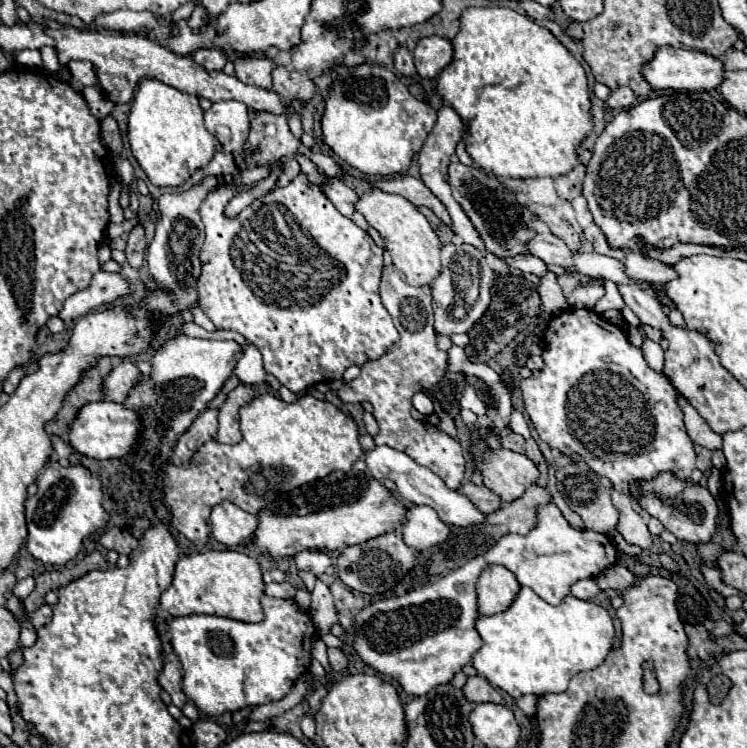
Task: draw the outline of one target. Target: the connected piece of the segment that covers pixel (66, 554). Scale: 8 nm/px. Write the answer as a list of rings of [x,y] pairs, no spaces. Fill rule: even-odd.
[[[51,461],[37,477],[37,487],[39,491],[25,501],[29,531],[25,547],[35,559],[63,567],[77,557],[87,537],[101,533],[109,523],[109,513],[103,507],[101,483],[97,475],[91,475],[89,469],[81,465],[63,467]]]

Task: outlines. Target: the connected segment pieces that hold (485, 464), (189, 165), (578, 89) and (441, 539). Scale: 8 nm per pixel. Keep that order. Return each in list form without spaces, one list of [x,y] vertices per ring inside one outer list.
[[[471,441],[475,467],[483,473],[485,487],[495,491],[505,503],[519,499],[539,477],[537,465],[521,453],[491,449],[483,441]]]
[[[145,79],[139,85],[129,113],[127,137],[133,157],[155,187],[179,187],[215,155],[215,137],[203,125],[199,97],[181,93],[157,79]]]
[[[471,7],[471,9],[465,9],[463,15],[461,15],[461,31],[453,39],[453,49],[455,49],[455,57],[439,73],[437,91],[439,91],[441,99],[447,105],[451,105],[461,115],[465,131],[467,131],[467,141],[465,141],[467,153],[473,157],[473,161],[483,171],[487,171],[491,175],[497,175],[497,177],[511,177],[511,179],[527,179],[527,177],[553,177],[555,179],[555,177],[567,175],[575,165],[579,165],[577,149],[581,147],[585,137],[591,135],[591,131],[593,131],[589,83],[587,83],[587,75],[585,75],[585,69],[581,67],[581,63],[567,51],[567,47],[563,43],[559,43],[555,39],[555,35],[549,29],[539,27],[531,17],[519,15],[513,9],[503,9],[503,7]]]
[[[413,505],[407,511],[407,523],[403,525],[403,541],[417,551],[445,543],[449,527],[439,519],[437,511],[425,505]]]

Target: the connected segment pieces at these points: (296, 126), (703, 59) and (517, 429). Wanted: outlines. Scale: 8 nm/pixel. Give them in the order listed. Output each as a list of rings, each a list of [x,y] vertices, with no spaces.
[[[287,107],[287,111],[289,111],[289,129],[291,129],[291,133],[297,137],[297,139],[301,139],[301,135],[303,135],[303,127],[301,127],[301,119],[299,119],[299,113],[297,111],[293,111],[293,107]]]
[[[661,47],[657,55],[645,65],[643,77],[653,89],[691,89],[691,91],[713,91],[723,83],[723,61],[715,59],[701,51],[687,51],[687,49],[673,49]]]
[[[513,407],[513,411],[511,411],[509,429],[511,429],[513,433],[519,433],[519,435],[529,435],[529,425],[527,425],[527,421],[525,421],[525,415],[523,415],[519,409],[515,409],[515,407]]]

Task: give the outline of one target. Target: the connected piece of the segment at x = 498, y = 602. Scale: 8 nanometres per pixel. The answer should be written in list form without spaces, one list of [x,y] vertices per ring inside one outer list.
[[[501,565],[487,567],[477,581],[479,613],[497,615],[501,611],[507,611],[509,603],[513,603],[519,589],[521,585],[509,569]]]

